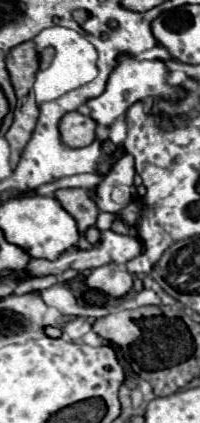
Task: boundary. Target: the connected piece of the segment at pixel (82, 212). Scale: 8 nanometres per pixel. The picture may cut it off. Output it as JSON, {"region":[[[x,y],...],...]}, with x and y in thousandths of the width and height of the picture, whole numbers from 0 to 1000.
{"region":[[[375,444],[375,449],[285,449],[275,468],[305,478],[305,487],[385,520],[405,563],[385,577],[410,591],[445,591],[465,584],[425,565],[425,544],[445,534],[465,534],[485,525],[495,511],[495,492],[475,482],[475,473],[435,459],[435,449],[415,444]]]}

